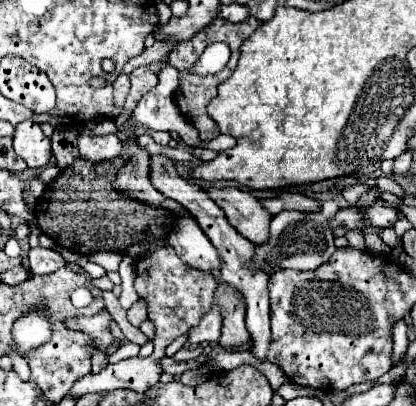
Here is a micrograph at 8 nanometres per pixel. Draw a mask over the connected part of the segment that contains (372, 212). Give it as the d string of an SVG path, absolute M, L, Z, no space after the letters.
M379 200L373 202L369 208L363 210L365 214L365 220L369 226L375 226L375 228L387 228L387 226L393 226L395 220L399 220L399 212L391 206L383 206Z

